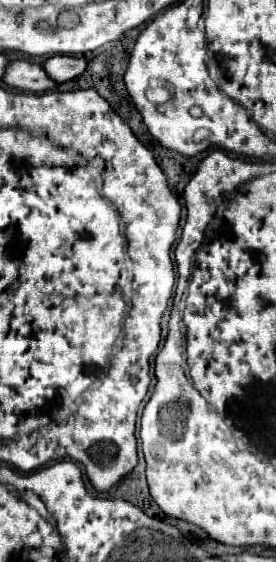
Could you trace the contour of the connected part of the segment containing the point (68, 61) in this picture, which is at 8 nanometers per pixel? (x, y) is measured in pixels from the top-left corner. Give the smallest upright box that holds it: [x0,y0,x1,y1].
[42,56,86,82]

